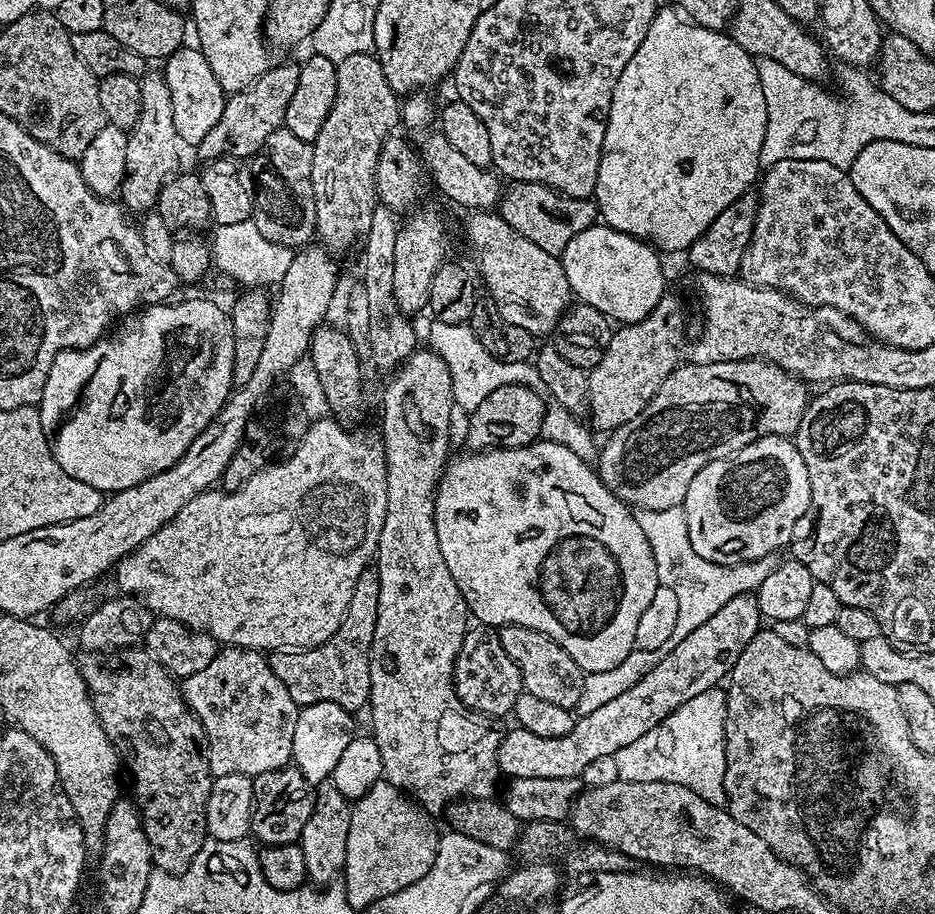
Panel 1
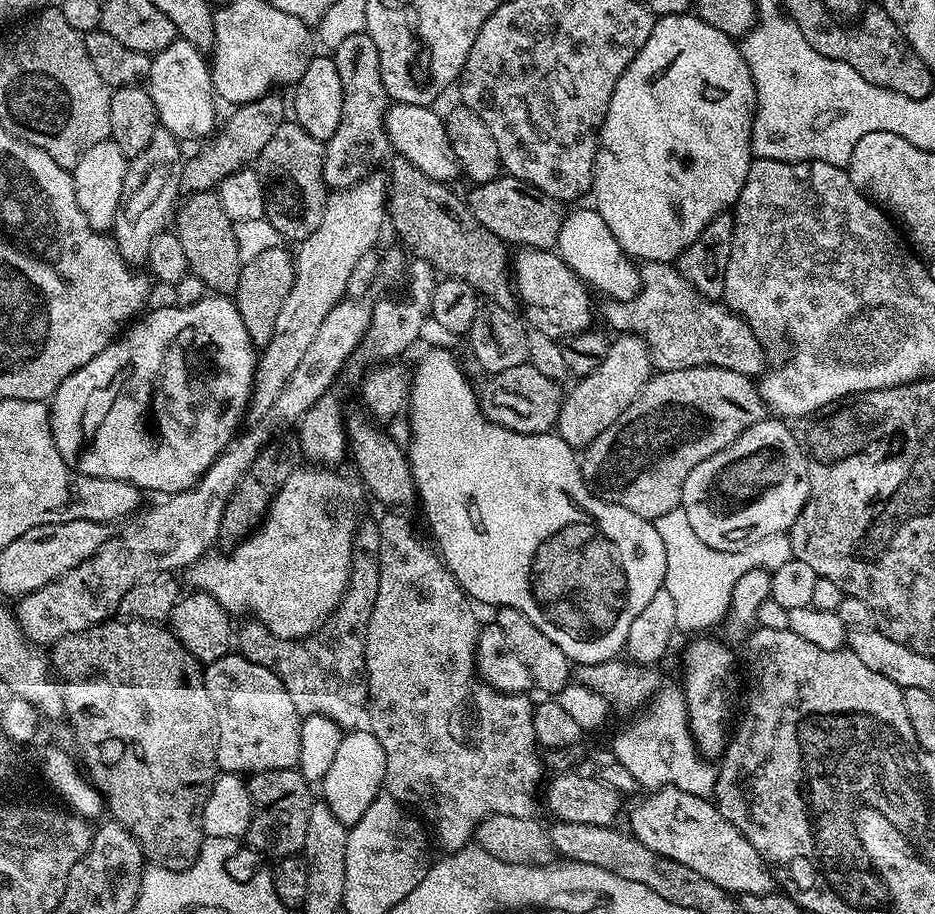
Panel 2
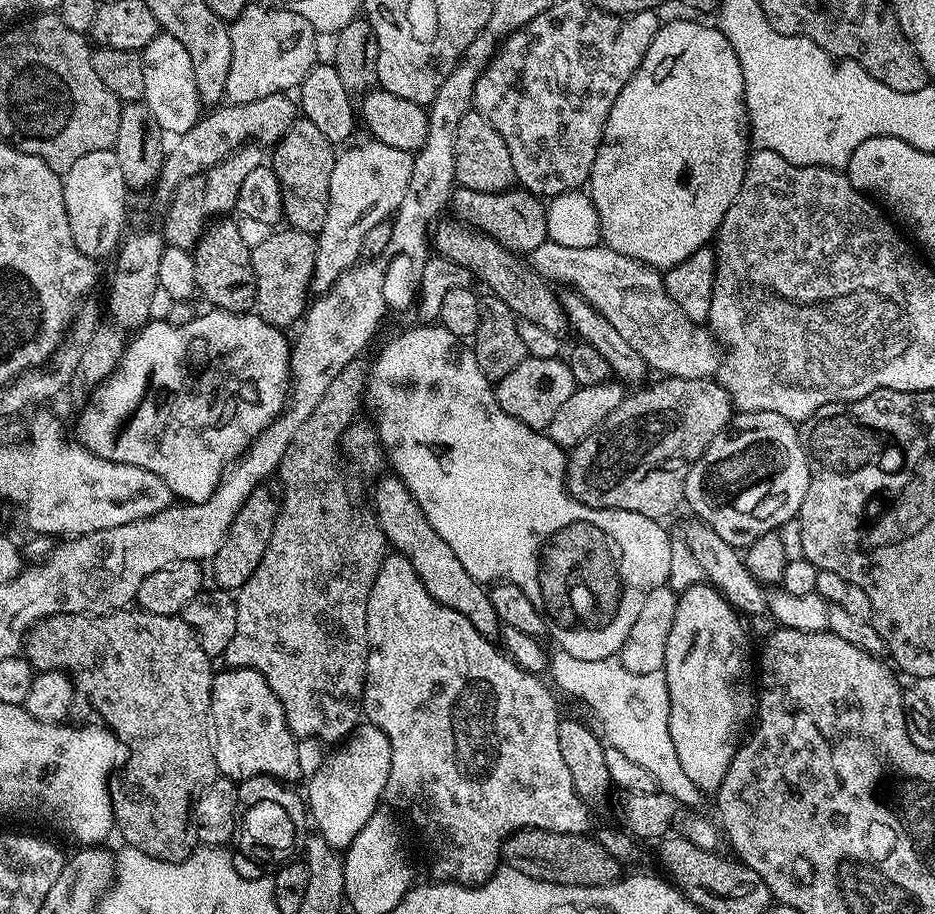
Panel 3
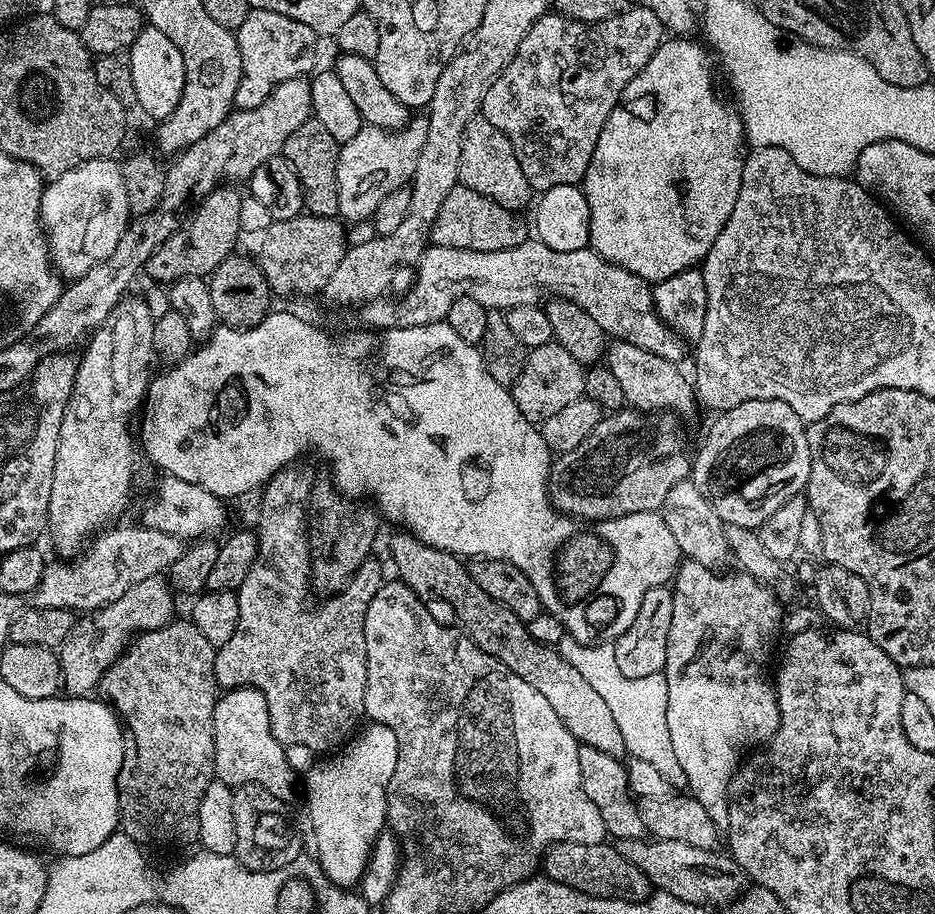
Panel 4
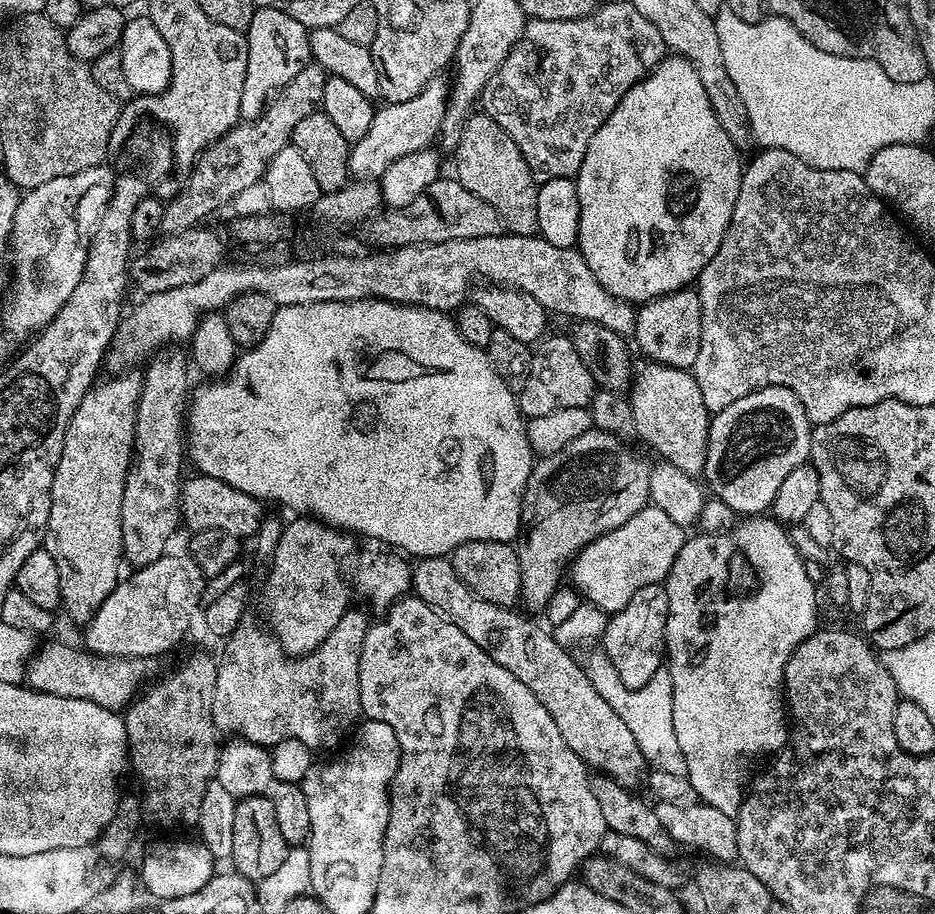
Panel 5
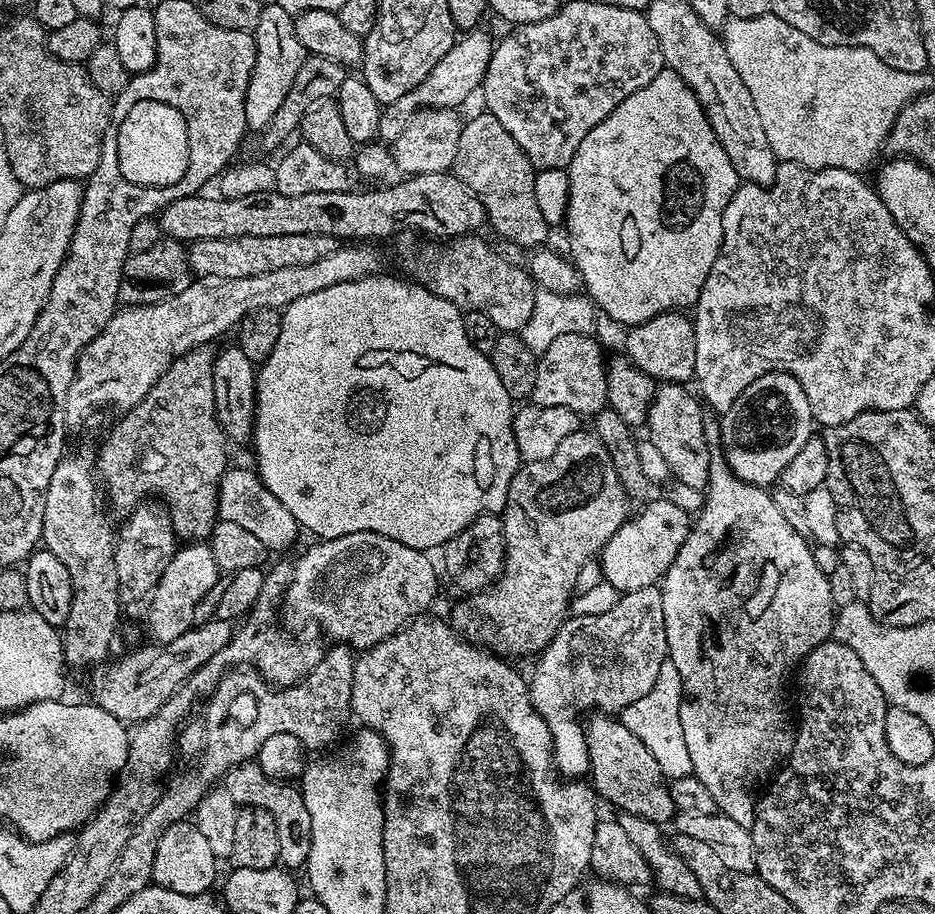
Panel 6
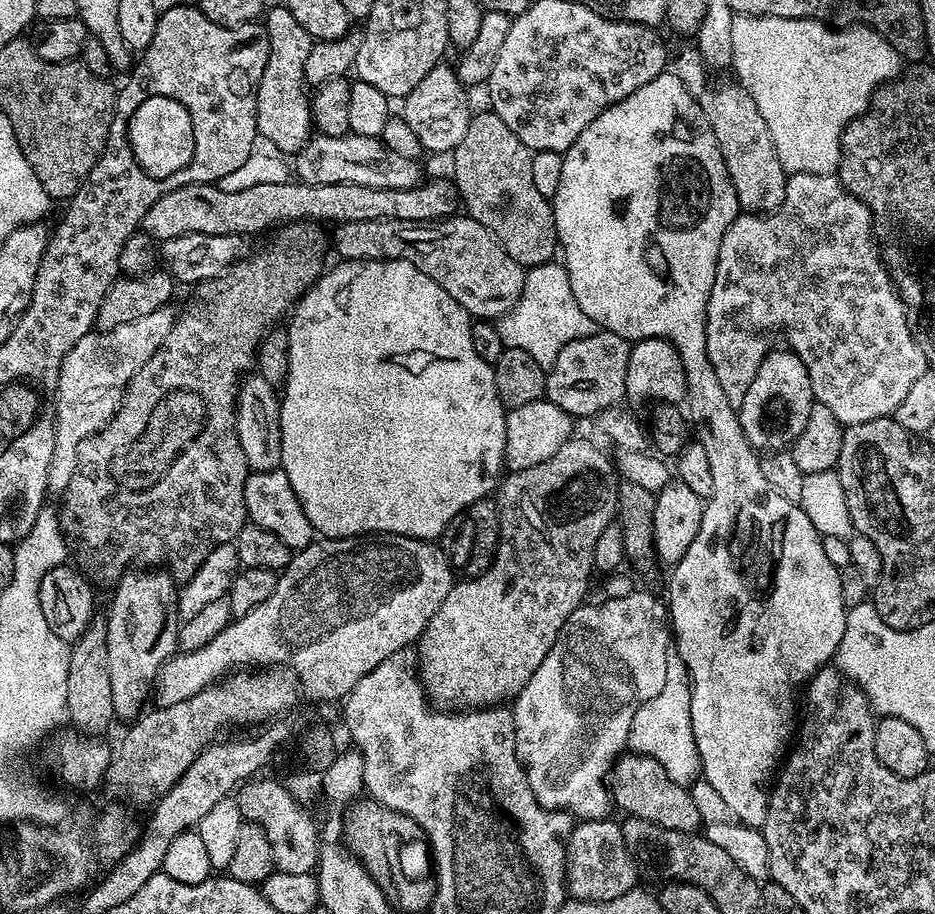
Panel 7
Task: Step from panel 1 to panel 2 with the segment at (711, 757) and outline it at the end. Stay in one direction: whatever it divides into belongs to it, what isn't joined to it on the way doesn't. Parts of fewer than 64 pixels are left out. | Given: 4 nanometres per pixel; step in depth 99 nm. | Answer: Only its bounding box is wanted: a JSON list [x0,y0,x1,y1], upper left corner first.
[610,692,714,798]

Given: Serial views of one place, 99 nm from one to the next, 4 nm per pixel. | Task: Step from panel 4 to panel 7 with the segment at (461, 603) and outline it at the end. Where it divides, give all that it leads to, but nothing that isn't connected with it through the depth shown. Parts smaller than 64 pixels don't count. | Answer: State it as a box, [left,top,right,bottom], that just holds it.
[610,754,702,832]

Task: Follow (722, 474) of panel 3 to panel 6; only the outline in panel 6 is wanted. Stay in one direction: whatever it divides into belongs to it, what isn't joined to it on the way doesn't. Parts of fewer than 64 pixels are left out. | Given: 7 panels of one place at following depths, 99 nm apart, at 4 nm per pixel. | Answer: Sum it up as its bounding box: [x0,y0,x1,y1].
[726,372,814,486]

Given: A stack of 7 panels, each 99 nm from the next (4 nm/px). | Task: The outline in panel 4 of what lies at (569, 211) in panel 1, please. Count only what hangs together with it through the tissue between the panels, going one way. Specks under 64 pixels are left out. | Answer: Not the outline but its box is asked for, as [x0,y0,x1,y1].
[430,183,530,250]

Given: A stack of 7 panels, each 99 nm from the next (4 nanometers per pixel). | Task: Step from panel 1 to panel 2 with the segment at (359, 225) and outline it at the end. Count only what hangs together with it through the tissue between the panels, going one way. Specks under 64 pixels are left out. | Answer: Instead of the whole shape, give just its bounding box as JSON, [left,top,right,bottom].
[324,31,390,190]

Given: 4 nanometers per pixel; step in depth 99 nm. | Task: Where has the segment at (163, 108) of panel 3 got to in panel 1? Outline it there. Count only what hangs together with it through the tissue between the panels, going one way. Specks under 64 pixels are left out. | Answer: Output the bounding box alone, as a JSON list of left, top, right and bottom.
[162,46,226,146]

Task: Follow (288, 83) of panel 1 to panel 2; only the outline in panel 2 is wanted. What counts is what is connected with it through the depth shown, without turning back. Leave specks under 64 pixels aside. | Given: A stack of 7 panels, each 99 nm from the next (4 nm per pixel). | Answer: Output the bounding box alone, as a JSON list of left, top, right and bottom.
[182,94,286,193]

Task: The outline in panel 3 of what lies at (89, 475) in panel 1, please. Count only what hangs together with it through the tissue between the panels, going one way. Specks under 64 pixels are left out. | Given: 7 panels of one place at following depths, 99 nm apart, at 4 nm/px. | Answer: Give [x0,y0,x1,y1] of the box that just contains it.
[76,308,292,504]

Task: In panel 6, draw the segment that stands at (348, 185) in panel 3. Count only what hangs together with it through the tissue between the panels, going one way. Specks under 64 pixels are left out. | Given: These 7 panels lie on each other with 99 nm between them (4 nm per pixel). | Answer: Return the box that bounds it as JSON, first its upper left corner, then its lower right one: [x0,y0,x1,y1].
[379,30,494,142]

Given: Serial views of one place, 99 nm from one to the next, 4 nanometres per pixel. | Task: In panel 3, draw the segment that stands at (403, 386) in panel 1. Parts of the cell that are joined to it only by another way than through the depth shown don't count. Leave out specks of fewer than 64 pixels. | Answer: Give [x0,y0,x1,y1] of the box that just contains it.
[362,554,589,886]

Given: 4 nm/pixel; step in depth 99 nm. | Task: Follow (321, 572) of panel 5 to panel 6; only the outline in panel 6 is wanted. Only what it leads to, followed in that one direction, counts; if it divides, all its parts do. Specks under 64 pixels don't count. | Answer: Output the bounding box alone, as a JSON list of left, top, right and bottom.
[190,562,325,690]

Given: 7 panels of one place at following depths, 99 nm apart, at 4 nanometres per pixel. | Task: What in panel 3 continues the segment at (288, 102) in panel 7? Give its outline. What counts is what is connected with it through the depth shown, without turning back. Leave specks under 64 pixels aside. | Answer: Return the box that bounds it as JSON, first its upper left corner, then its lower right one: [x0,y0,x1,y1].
[224,2,318,104]

